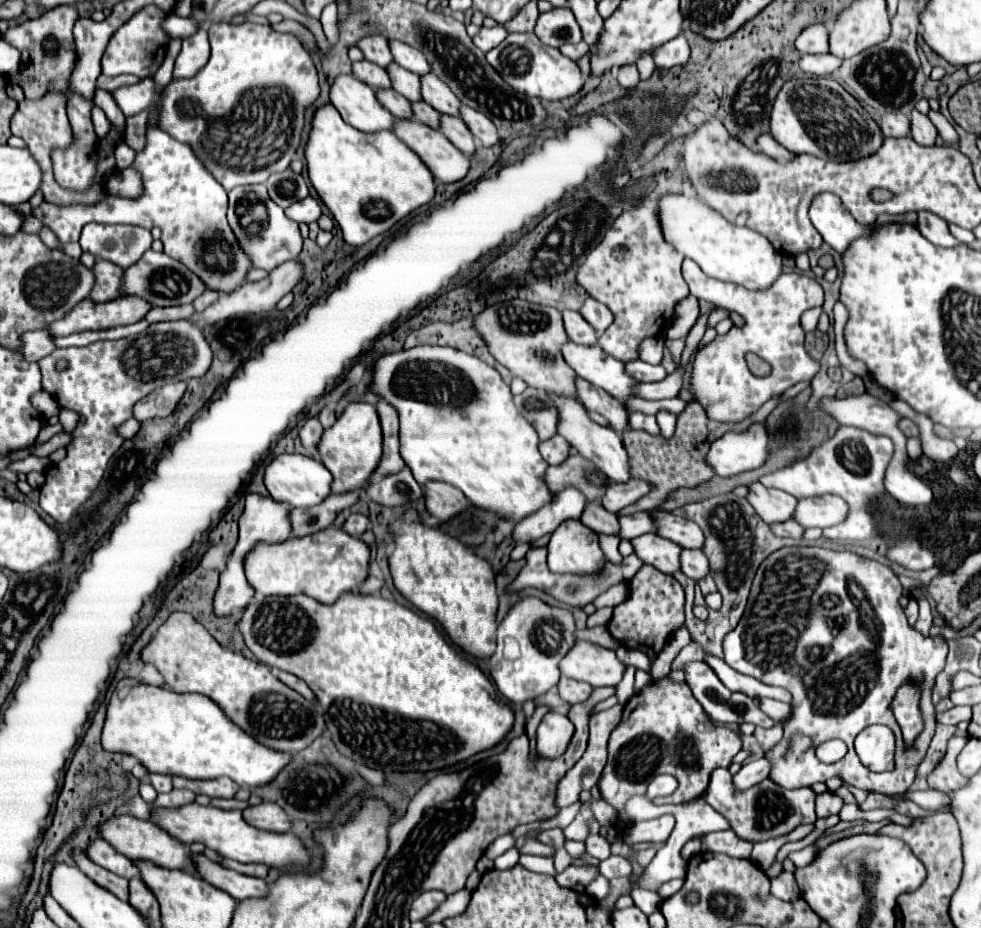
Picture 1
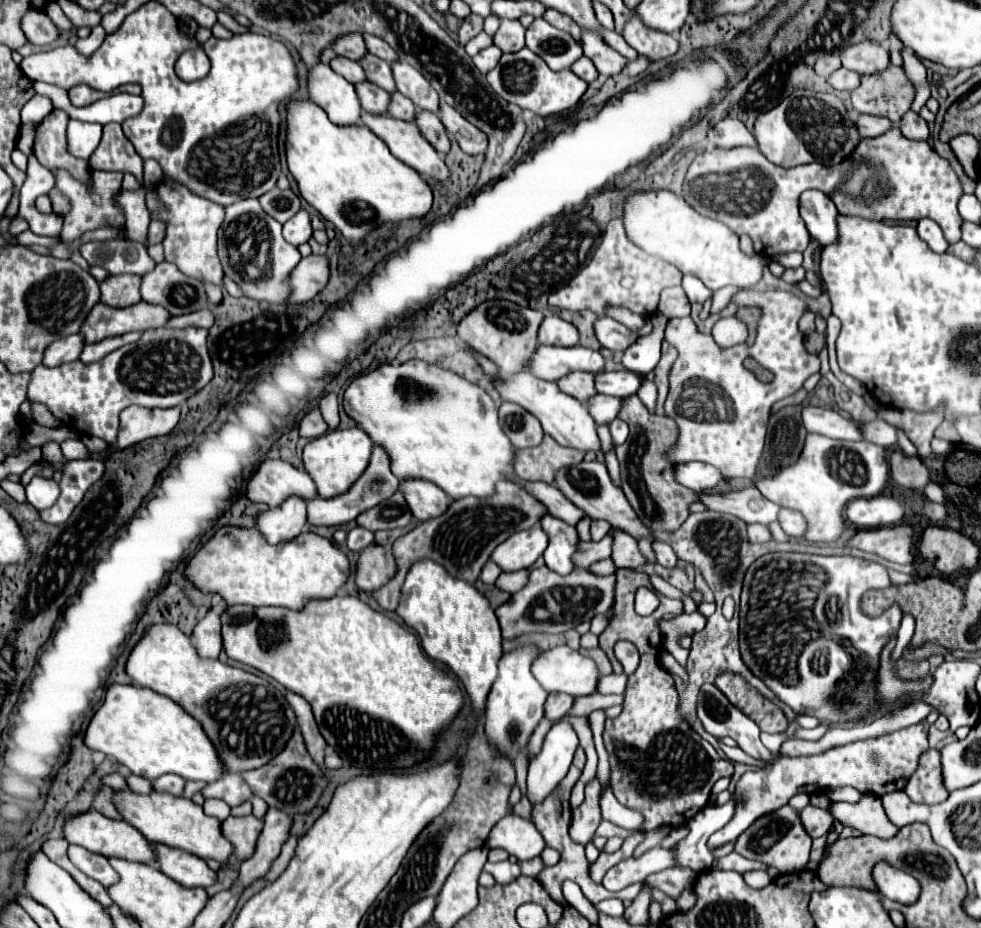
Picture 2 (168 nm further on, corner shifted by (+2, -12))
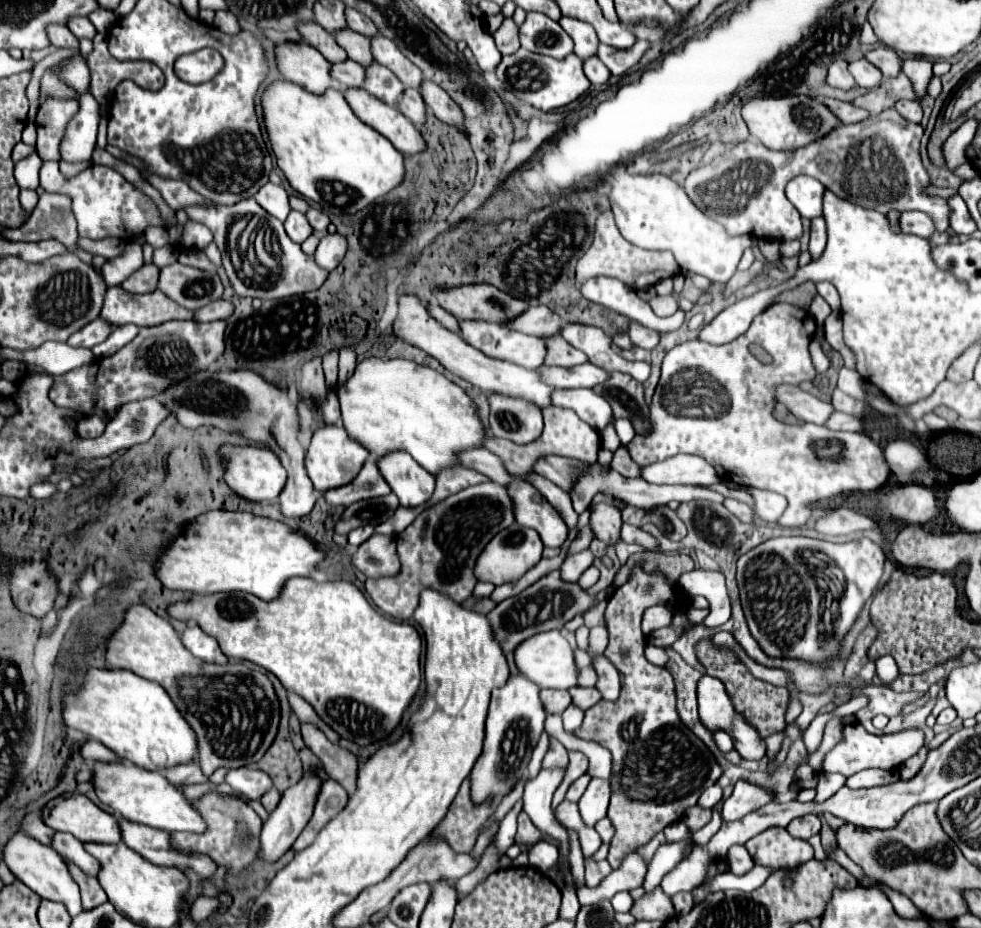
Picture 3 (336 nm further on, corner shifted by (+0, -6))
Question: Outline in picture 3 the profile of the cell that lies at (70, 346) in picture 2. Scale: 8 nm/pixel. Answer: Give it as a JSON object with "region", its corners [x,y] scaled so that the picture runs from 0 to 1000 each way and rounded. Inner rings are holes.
{"region":[[[97,344],[95,348],[87,350],[83,357],[74,359],[68,370],[70,370],[72,374],[93,376],[93,374],[99,372],[99,370],[105,370],[113,357],[115,357],[115,352],[111,352],[109,348],[103,348],[103,344]]]}

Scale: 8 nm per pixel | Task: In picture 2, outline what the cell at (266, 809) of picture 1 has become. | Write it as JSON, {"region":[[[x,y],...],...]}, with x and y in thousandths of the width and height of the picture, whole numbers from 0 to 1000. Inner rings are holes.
{"region":[[[233,878],[227,885],[227,902],[231,902],[231,906],[235,906],[235,911],[240,915],[240,923],[244,923],[244,932],[252,923],[258,921],[266,893],[268,893],[268,885],[258,878],[252,878],[252,880]]]}

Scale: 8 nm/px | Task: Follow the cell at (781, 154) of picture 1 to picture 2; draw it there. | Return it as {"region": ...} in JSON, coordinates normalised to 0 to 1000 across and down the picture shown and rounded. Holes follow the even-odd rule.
{"region":[[[737,128],[725,139],[725,150],[731,158],[745,161],[745,158],[772,158],[770,148],[761,141],[761,137],[751,128]]]}

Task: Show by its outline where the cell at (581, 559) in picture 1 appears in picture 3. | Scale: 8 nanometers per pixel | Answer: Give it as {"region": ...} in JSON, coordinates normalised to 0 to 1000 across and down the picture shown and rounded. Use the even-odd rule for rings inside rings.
{"region":[[[531,518],[519,523],[519,533],[523,533],[523,548],[527,555],[527,564],[545,570],[549,577],[554,577],[554,587],[568,592],[578,583],[580,570],[572,555],[564,551],[562,542],[547,533],[547,527],[543,527],[541,520]]]}

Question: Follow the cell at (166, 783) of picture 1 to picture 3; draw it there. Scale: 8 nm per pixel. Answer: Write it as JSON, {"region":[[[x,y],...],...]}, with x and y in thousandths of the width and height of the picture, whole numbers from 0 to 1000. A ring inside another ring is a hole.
{"region":[[[193,822],[193,824],[180,824],[180,827],[172,827],[166,831],[166,835],[172,839],[172,844],[176,844],[178,848],[182,846],[197,846],[197,844],[209,844],[211,839],[207,837],[203,822]]]}

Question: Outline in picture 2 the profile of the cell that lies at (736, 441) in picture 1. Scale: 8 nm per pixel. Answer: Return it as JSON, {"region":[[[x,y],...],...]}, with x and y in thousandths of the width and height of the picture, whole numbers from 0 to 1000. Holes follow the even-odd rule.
{"region":[[[694,499],[690,501],[688,505],[688,516],[692,518],[692,523],[700,525],[700,527],[706,527],[706,529],[719,529],[719,527],[725,527],[729,525],[737,512],[733,505],[721,501],[721,499]]]}

